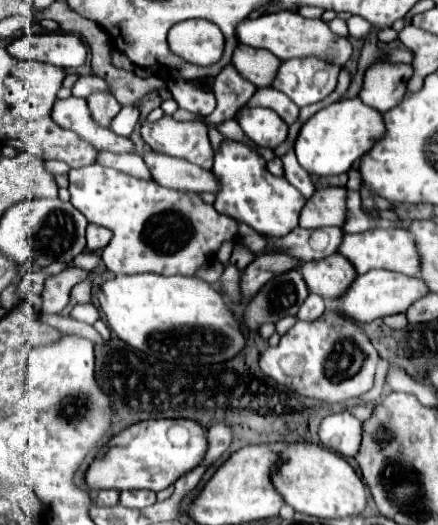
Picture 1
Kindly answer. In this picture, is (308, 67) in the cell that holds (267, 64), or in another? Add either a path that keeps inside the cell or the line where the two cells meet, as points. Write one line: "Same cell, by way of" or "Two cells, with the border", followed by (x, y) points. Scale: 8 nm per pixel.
Two cells, with the border (271, 85), (283, 61)

